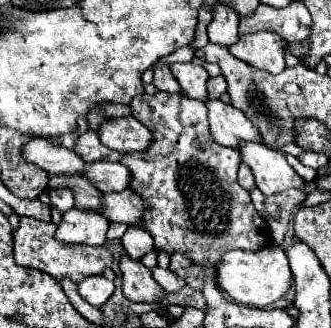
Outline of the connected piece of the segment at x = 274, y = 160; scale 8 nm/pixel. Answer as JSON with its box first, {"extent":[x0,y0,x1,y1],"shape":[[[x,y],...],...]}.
{"extent":[238,142,306,196],"shape":[[[242,142],[238,146],[242,162],[250,166],[258,188],[264,196],[278,194],[286,188],[304,188],[306,182],[286,162],[284,154],[258,142]]]}

